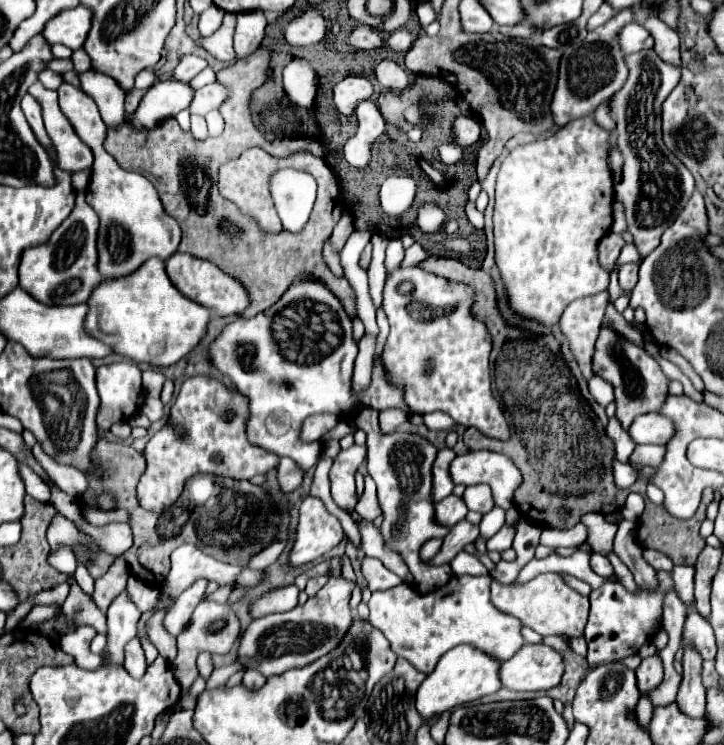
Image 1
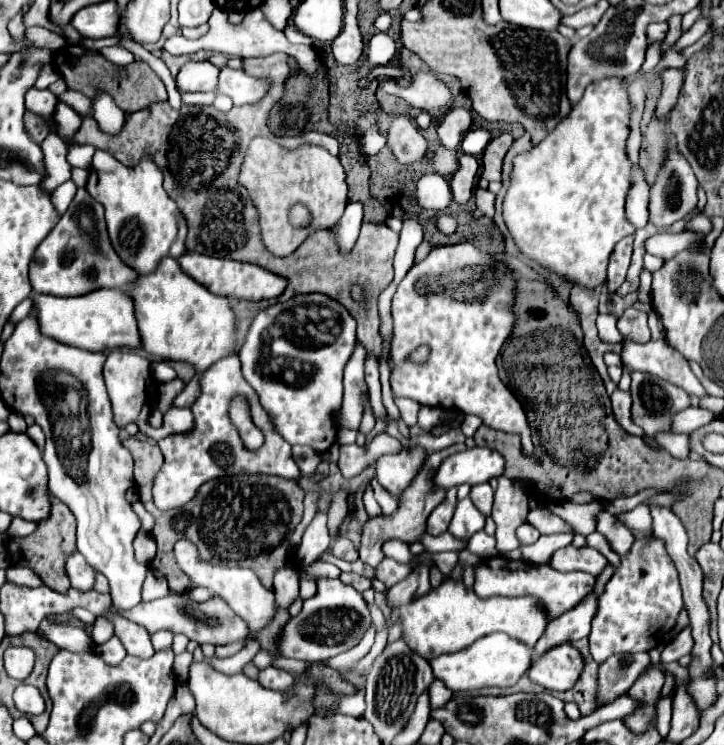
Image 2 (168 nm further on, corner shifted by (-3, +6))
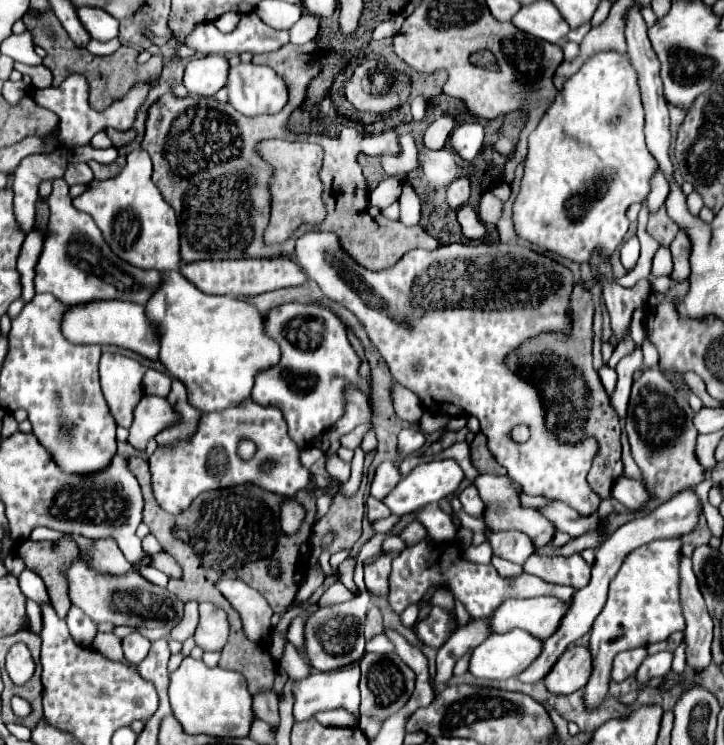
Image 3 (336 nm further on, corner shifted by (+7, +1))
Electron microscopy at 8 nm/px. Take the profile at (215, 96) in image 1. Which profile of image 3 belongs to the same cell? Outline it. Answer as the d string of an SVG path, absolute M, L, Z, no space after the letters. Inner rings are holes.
M249 62L229 68L225 88L229 104L245 116L275 114L287 102L285 82L269 66Z

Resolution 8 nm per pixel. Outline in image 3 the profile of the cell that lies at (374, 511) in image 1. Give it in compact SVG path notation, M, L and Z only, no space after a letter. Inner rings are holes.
M373 496L367 498L367 518L369 518L369 520L387 518L389 514L391 514L391 512L389 512L389 508L387 508L383 502L379 502L379 500L373 498Z

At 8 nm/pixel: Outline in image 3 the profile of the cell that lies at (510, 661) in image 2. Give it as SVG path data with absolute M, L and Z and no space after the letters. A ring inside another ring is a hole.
M525 630L491 634L485 642L481 642L473 650L469 658L469 672L475 678L483 678L483 680L507 680L507 678L519 676L533 662L533 658L537 658L539 650L541 650L541 640L531 638L531 634L527 634Z

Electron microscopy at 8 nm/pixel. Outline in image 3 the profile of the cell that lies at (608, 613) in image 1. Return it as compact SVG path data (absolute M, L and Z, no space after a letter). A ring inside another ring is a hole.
M679 538L653 540L649 544L643 544L625 558L617 576L611 580L607 604L601 610L601 614L595 618L591 628L589 650L593 658L593 672L585 686L587 692L585 700L589 708L599 706L601 698L607 694L611 662L619 652L641 648L641 646L647 648L655 642L663 642L675 630L685 628L685 620L679 606L679 594L677 594L679 552L681 552Z

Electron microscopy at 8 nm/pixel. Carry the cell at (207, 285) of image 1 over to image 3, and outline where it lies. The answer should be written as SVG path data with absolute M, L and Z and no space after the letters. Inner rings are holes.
M287 256L281 258L245 258L245 260L201 260L201 262L189 262L181 264L179 272L195 284L205 294L227 294L227 296L259 296L265 292L299 286L307 282L307 276L301 272L301 268Z

